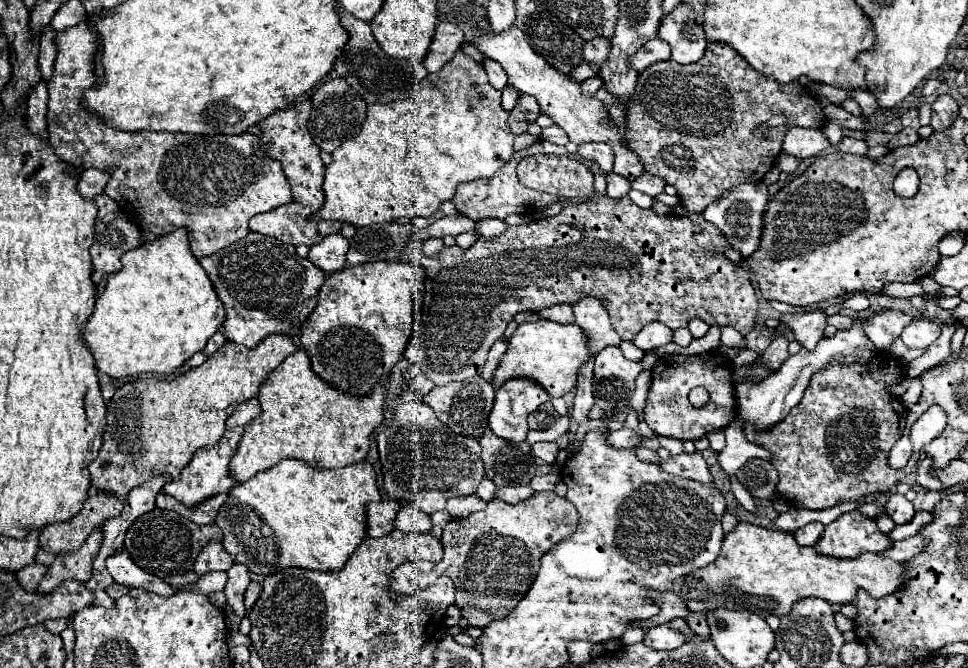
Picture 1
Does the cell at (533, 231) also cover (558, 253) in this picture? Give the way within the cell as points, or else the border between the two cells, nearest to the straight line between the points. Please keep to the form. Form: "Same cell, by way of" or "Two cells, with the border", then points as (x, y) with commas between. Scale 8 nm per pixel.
Same cell, by way of (550, 250)

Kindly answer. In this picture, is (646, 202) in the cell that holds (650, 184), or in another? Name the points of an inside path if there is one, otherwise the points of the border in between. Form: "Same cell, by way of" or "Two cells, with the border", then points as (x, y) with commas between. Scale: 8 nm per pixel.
Two cells, with the border (631, 188), (637, 189), (642, 193), (646, 193), (646, 195), (650, 195), (650, 197), (653, 198)

